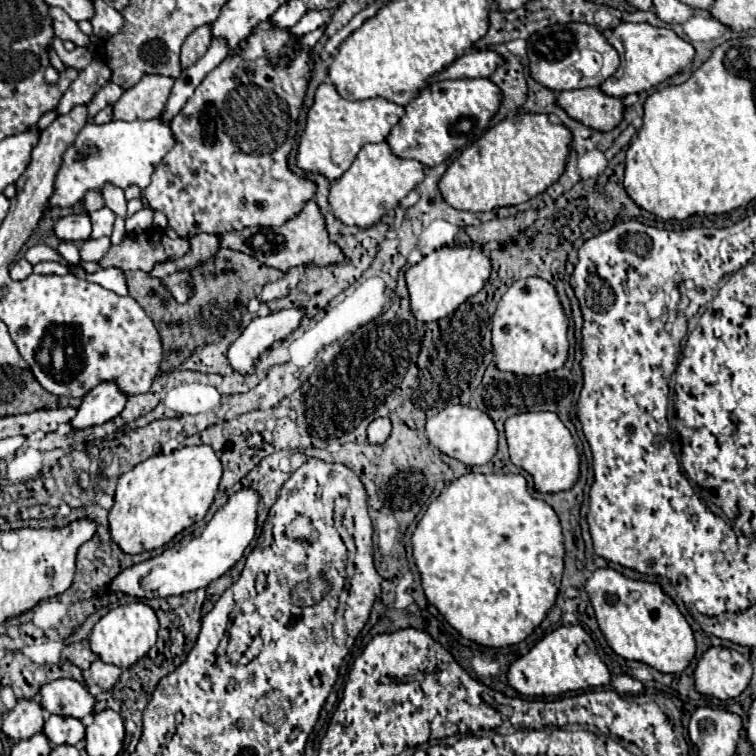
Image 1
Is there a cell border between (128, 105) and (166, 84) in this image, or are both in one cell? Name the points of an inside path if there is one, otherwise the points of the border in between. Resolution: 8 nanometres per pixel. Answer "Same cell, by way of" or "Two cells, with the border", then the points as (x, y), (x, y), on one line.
Same cell, by way of (144, 87)

